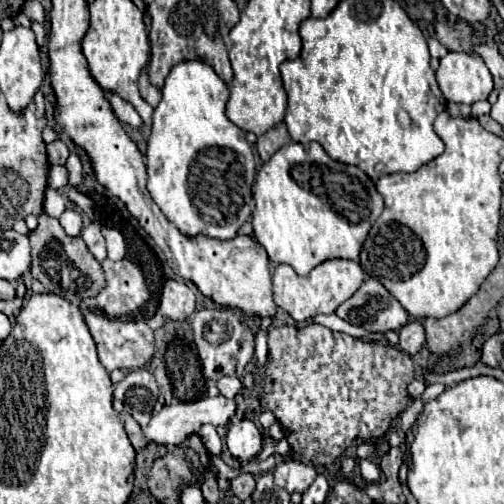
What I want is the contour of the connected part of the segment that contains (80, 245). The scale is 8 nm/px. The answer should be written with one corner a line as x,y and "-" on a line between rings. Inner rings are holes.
45,211
39,215
39,225
35,231
29,233
31,239
31,275
33,279
41,281
49,293
61,295
73,305
77,305
85,297
97,295
101,287
105,285
105,275
101,271
101,265
93,255
89,255
89,249
85,247
85,241
81,237
69,237
65,235
63,227
59,225
59,219
49,217

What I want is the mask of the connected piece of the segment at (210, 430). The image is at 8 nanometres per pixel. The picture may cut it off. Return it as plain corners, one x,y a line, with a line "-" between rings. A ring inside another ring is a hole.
203,425
197,435
201,437
205,449
207,449
211,455
221,455
221,439
219,439
219,435
217,435
217,431
215,431
213,425

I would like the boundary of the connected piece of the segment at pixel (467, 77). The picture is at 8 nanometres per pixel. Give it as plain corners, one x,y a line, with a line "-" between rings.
449,51
435,71
443,97
453,103
473,105
493,91
493,77
481,55

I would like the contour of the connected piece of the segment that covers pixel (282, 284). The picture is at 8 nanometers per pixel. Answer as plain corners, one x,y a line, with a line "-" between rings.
329,259
317,265
309,275
301,277
293,271
291,265
277,265
273,273
273,299
275,303
285,309
297,323
305,323
313,315
319,313
335,313
335,309
347,301
359,285
365,281
365,273
359,261
349,259

